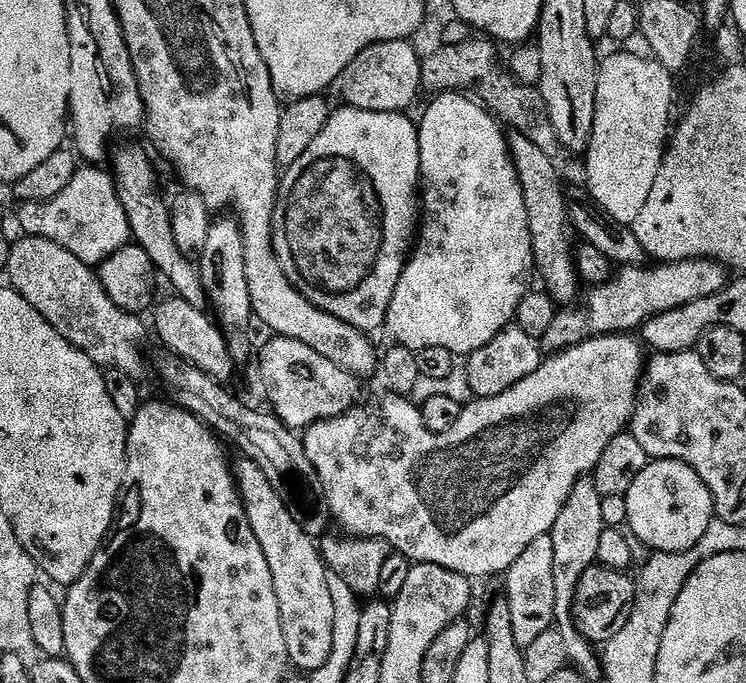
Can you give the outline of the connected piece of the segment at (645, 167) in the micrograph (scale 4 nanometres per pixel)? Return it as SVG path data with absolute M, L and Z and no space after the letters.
M616 52L605 60L603 57L599 65L594 130L586 149L591 203L614 222L629 226L646 207L670 143L668 123L672 120L674 76L659 60L644 56Z

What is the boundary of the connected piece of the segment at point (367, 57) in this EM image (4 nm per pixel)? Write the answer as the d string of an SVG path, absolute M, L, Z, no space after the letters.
M408 40L382 42L370 46L346 73L344 96L353 108L371 112L404 112L422 92L422 56Z

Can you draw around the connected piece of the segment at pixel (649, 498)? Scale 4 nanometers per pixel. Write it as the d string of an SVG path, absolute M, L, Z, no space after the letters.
M652 460L635 479L625 500L627 531L652 552L685 552L698 546L702 534L710 530L716 510L706 482L680 460Z

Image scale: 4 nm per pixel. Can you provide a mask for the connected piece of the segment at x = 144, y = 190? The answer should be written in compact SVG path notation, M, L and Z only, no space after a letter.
M132 144L124 148L116 156L114 179L120 190L120 200L128 214L135 243L146 250L153 259L157 273L164 276L176 287L175 295L179 299L190 302L190 306L207 309L210 301L208 291L204 288L204 279L200 277L200 269L189 257L178 250L178 242L174 242L174 226L172 225L172 209L160 193L160 180L156 177L156 168L148 157L148 152L138 145Z

